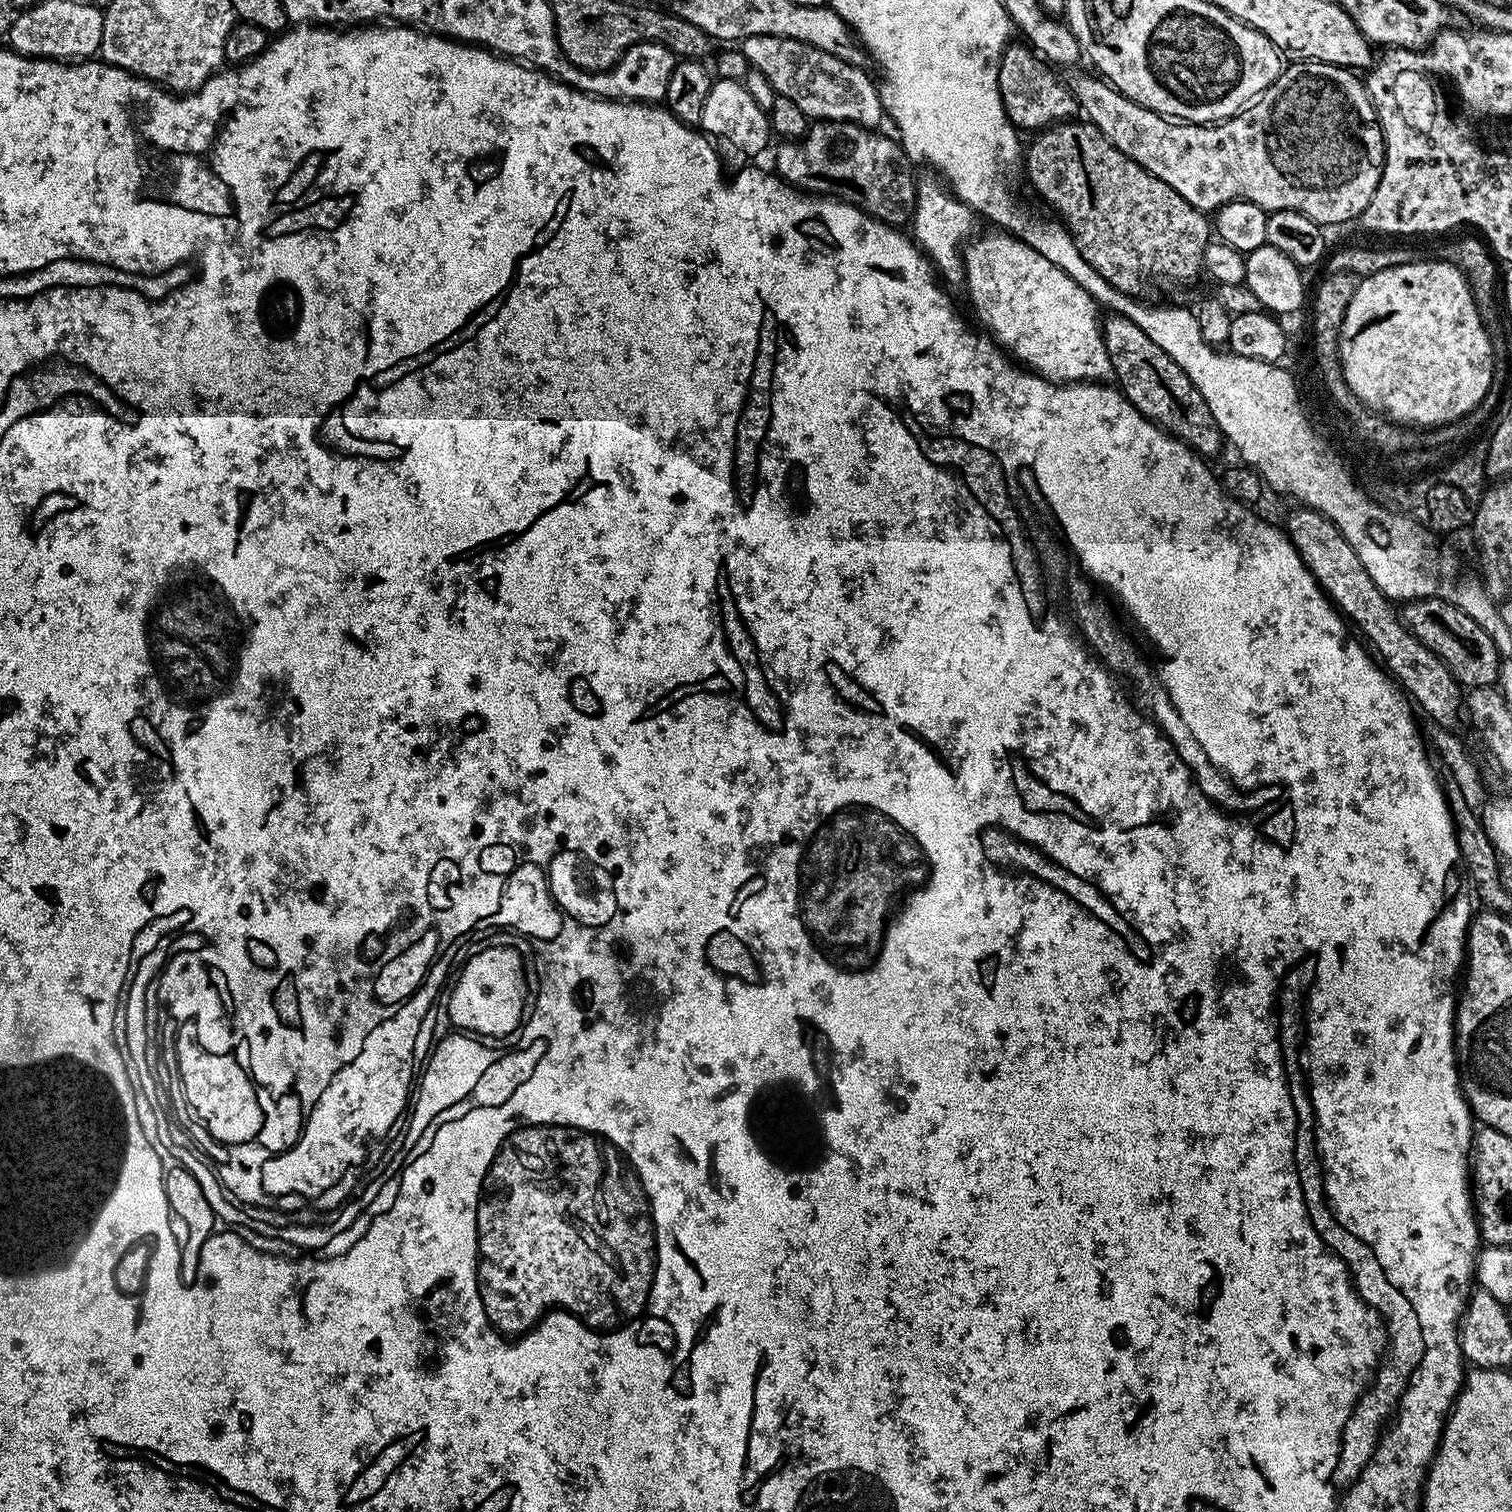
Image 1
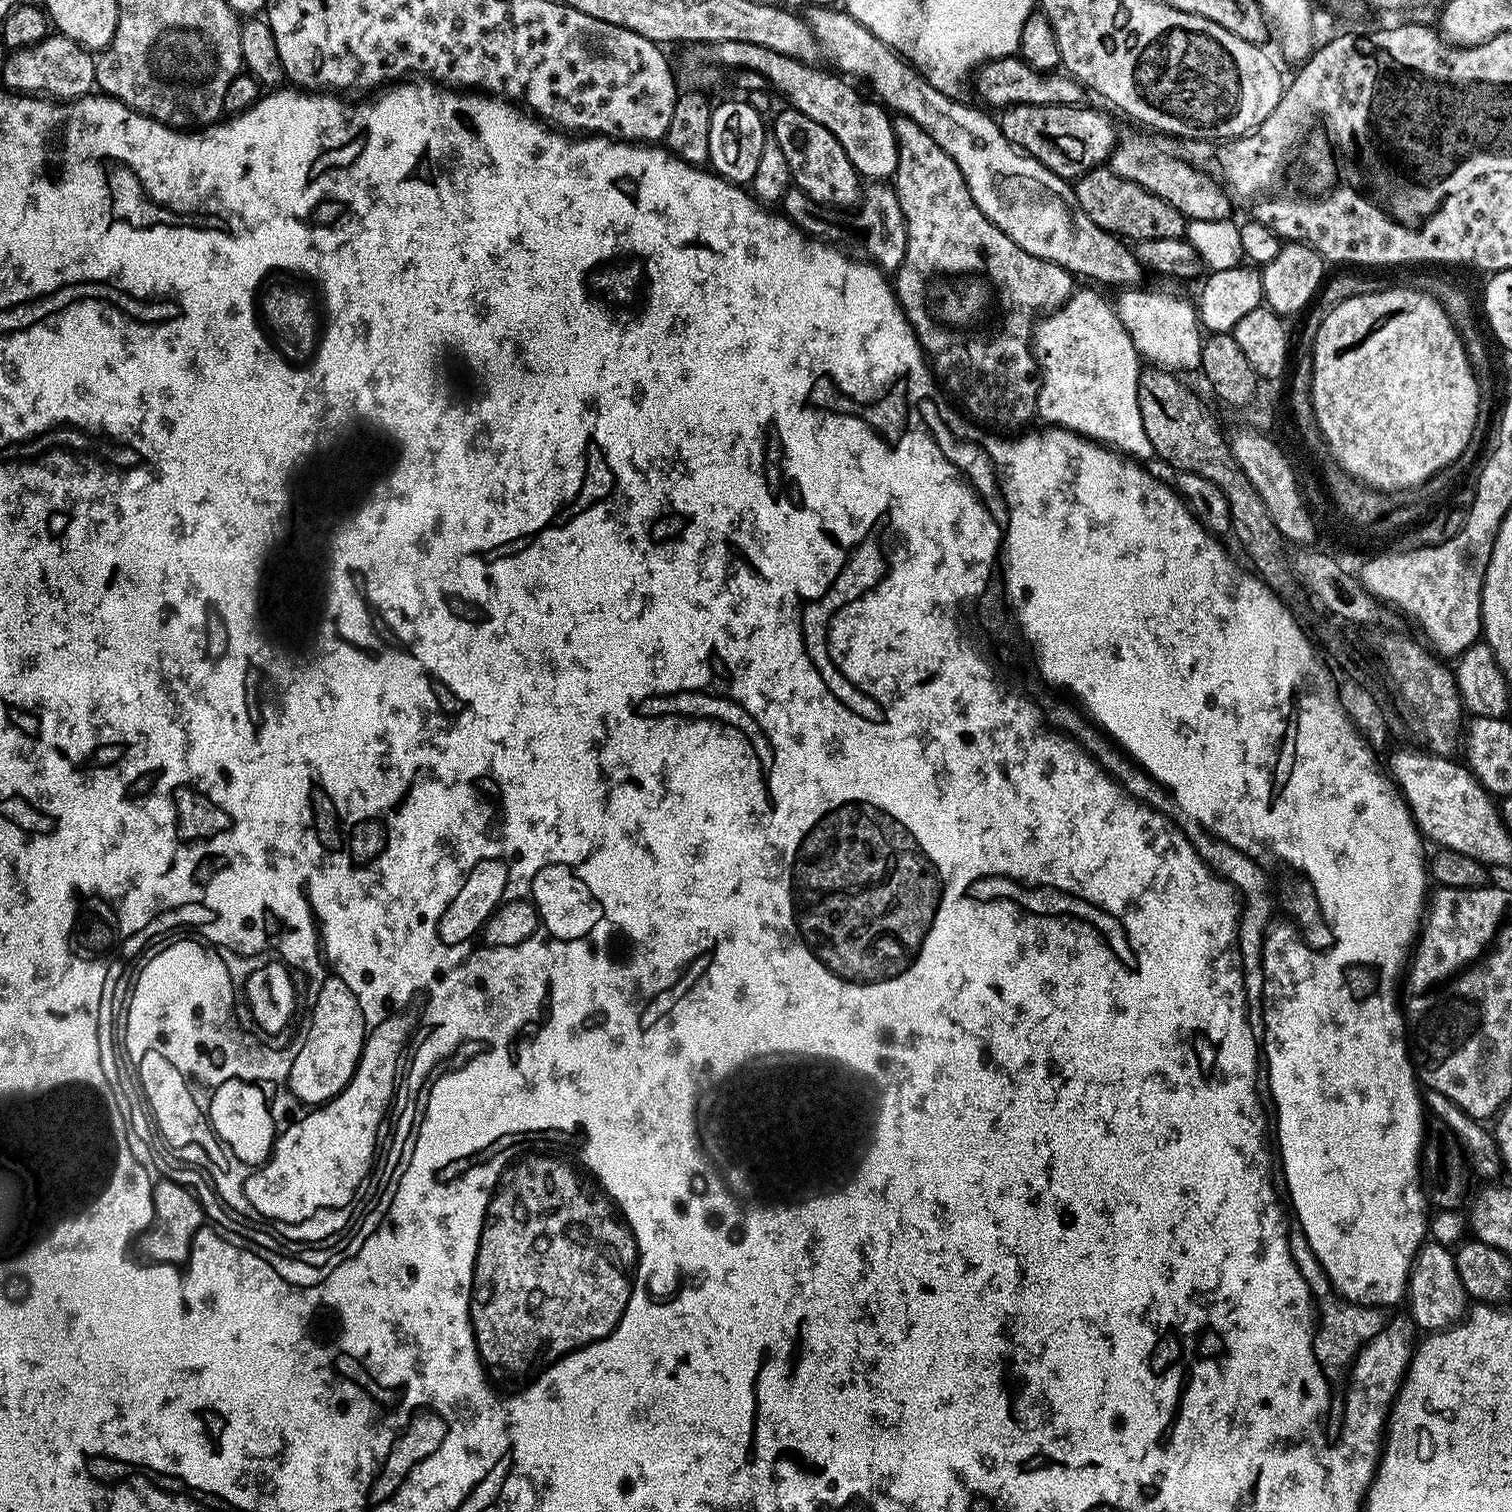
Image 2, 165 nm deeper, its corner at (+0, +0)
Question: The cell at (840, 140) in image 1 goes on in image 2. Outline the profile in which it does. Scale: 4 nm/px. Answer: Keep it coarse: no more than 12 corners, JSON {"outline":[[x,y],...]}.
{"outline":[[891,183],[858,210],[816,204],[792,186],[782,212],[805,236],[895,273],[908,223]]}

